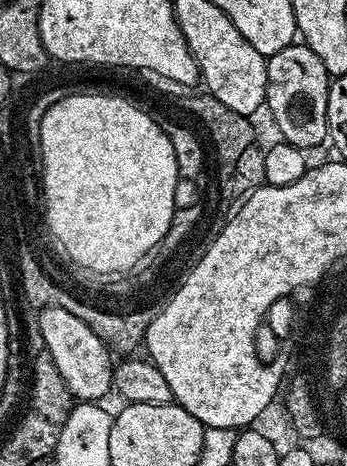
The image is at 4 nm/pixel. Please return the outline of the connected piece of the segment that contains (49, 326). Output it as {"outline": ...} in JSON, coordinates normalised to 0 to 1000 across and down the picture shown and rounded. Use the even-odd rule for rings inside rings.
{"outline":[[[130,661],[107,676],[107,702],[141,755],[170,788],[170,805],[205,828],[225,863],[288,863],[326,835],[329,768],[314,742],[300,740],[233,685],[179,661]]]}

